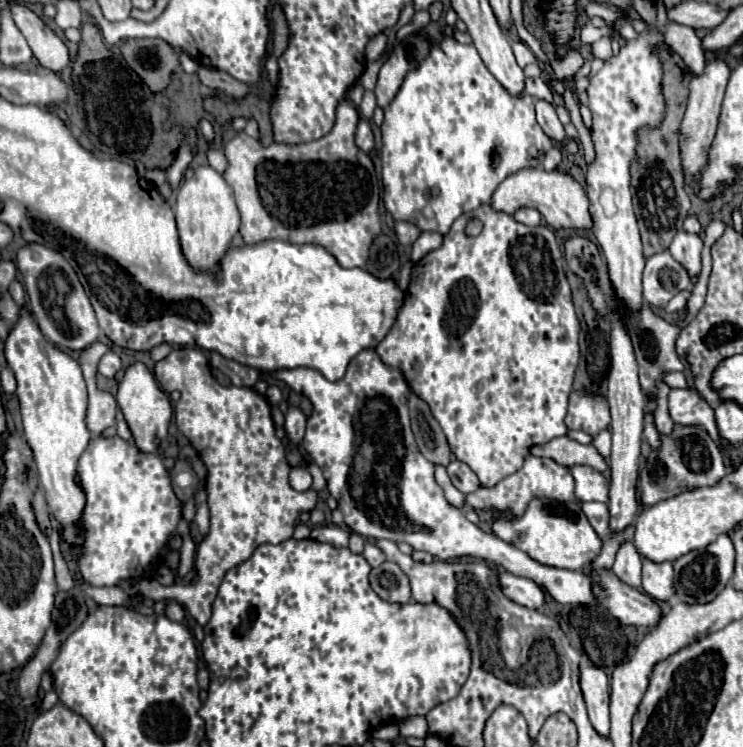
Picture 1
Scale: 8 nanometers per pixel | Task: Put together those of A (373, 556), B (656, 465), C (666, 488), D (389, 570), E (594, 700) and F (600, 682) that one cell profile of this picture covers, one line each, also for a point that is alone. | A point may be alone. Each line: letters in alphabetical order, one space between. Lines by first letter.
A
B C
D
E F

